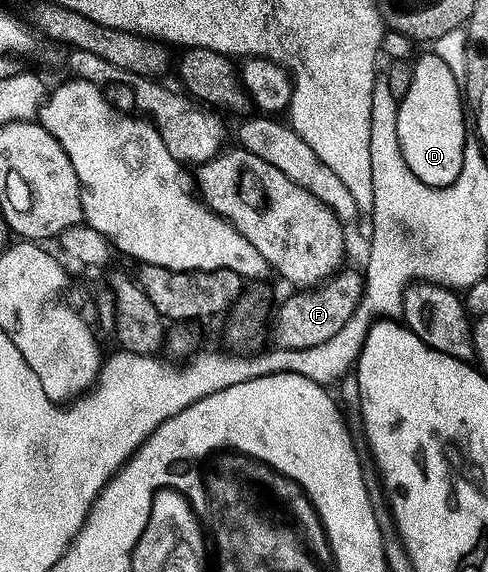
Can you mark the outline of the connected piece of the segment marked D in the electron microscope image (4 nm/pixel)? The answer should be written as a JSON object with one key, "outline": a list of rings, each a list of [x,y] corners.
{"outline":[[[423,55],[413,67],[411,84],[407,92],[398,100],[397,135],[400,149],[409,169],[421,182],[430,187],[450,187],[459,182],[463,168],[463,153],[468,150],[467,127],[463,124],[463,99],[459,96],[459,83],[447,63],[439,55]]]}

